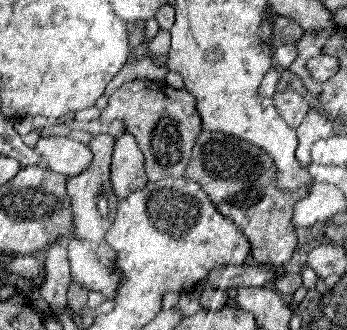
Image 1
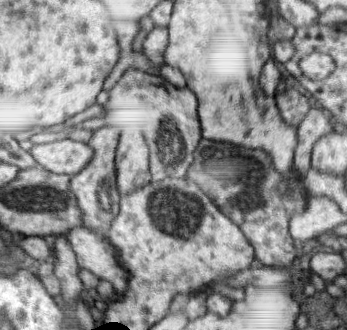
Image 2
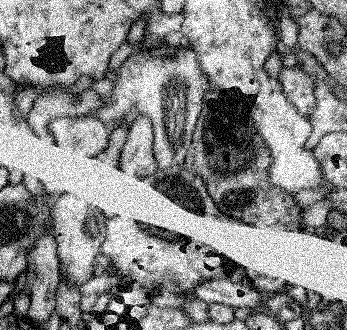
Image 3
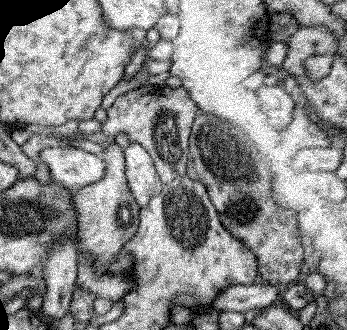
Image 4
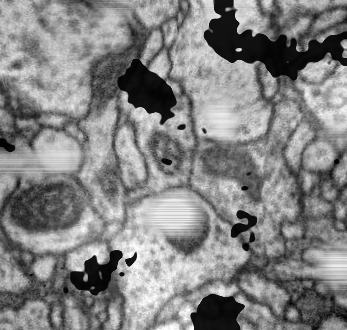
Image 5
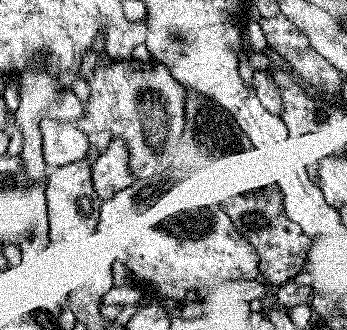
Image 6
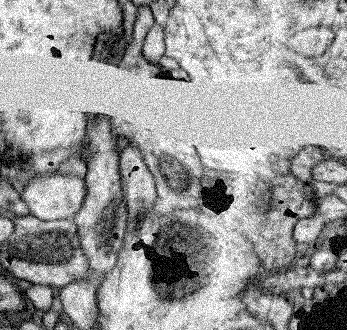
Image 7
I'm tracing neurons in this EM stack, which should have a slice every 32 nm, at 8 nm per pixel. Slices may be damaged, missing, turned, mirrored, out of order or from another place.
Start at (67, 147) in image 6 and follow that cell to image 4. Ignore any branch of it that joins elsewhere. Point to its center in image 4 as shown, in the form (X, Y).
(75, 167)

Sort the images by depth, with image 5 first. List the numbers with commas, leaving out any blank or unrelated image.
5, 7, 2, 1, 4, 3, 6

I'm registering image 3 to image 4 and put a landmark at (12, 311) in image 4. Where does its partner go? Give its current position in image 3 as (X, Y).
(0, 316)

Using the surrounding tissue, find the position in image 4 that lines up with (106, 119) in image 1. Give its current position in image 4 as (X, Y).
(109, 130)

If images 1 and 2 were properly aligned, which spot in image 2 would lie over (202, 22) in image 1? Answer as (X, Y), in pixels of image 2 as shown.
(203, 8)

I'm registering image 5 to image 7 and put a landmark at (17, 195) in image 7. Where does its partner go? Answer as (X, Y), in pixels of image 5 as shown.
(30, 141)

